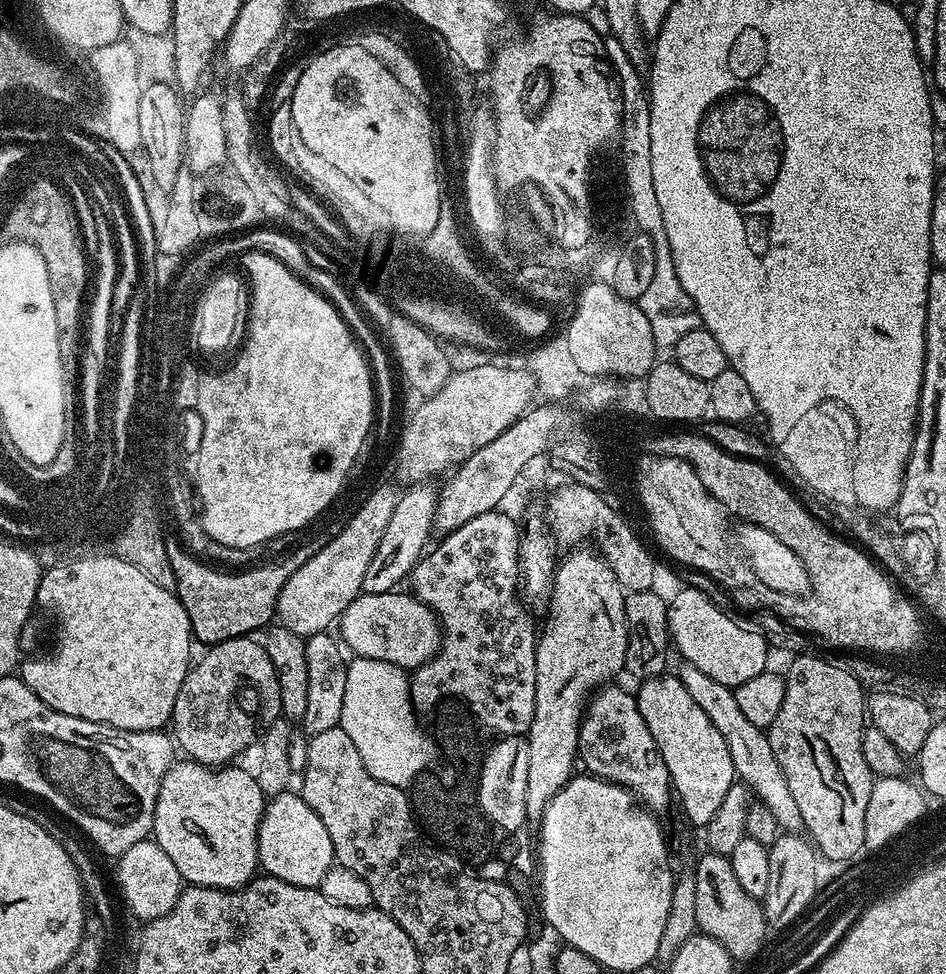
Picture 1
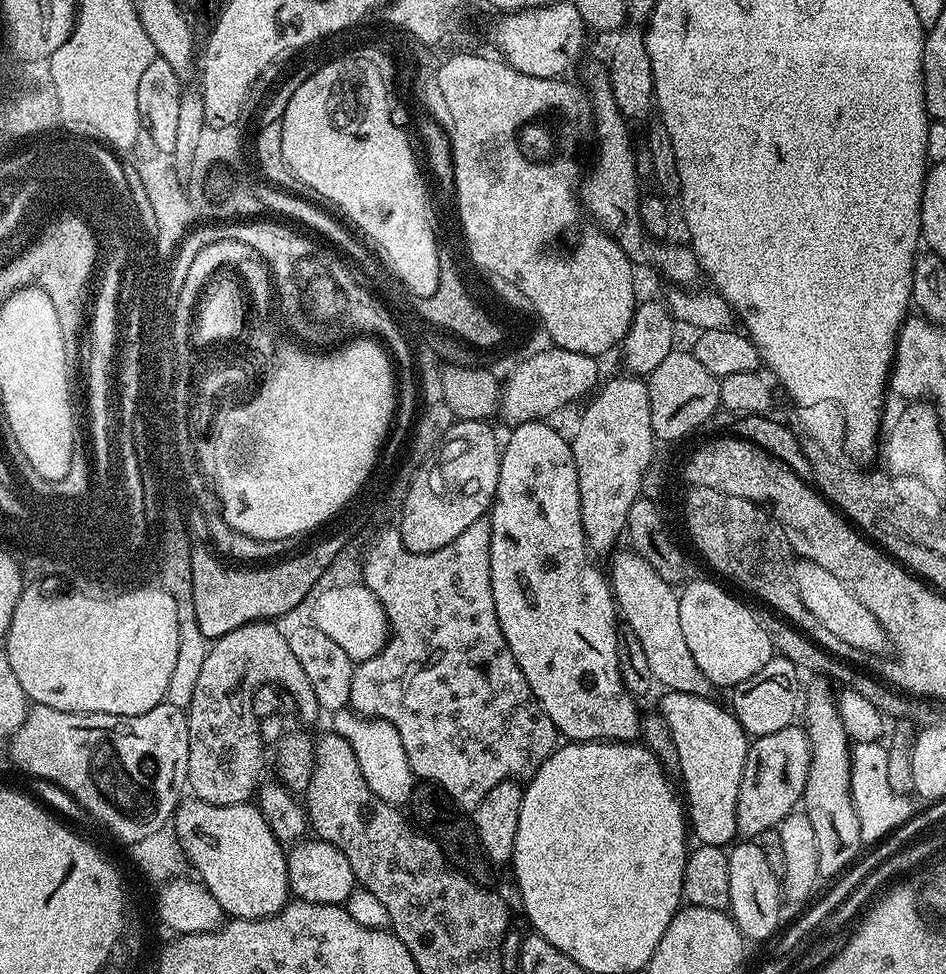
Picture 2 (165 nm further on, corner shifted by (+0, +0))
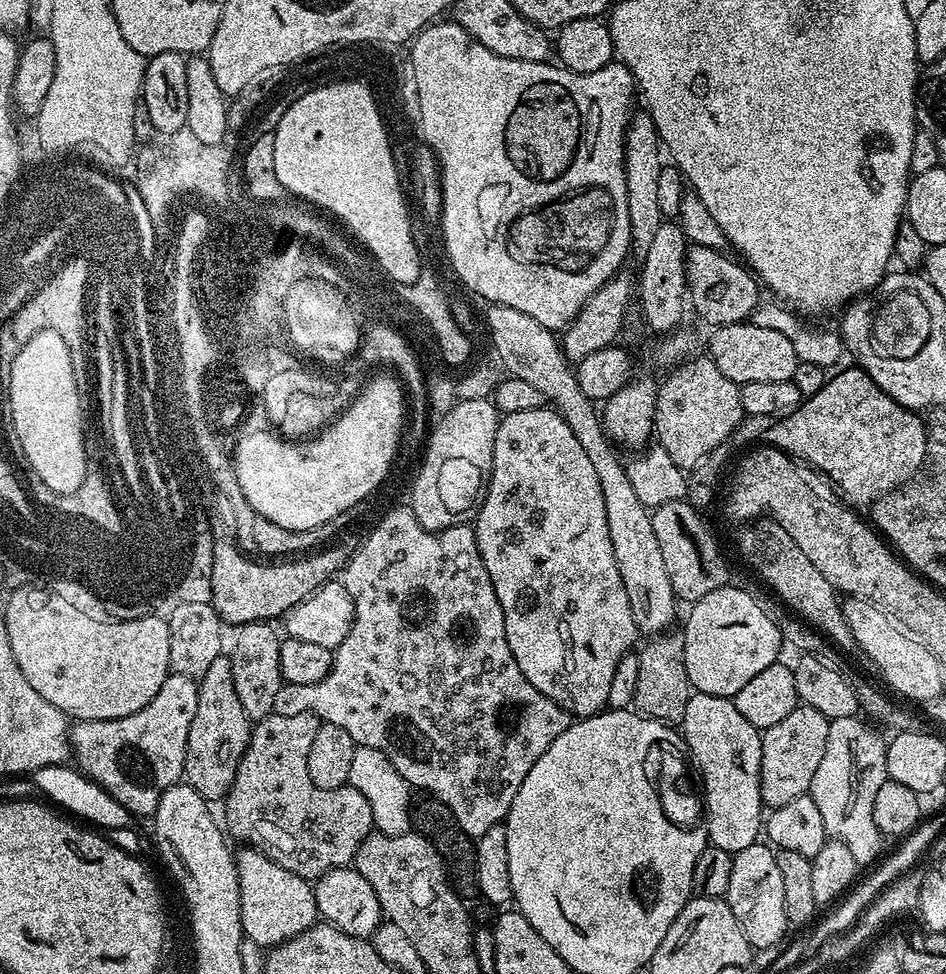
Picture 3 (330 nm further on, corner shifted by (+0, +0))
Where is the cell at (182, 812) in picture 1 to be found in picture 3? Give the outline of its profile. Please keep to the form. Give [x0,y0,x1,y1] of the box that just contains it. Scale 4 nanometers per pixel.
[235,846,317,950]

